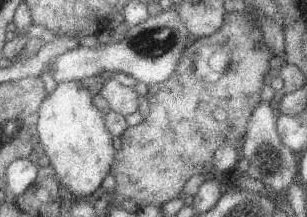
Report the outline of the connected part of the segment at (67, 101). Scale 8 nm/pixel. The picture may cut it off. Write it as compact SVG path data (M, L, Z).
M60 81L41 101L36 123L44 155L54 169L61 194L68 198L87 198L100 187L114 161L112 136L104 125L104 113L92 104L92 93L79 81Z

